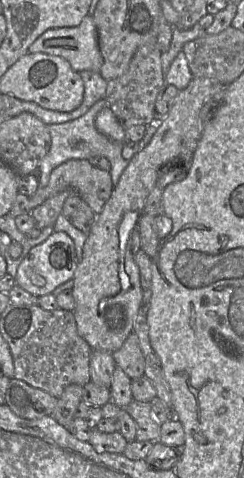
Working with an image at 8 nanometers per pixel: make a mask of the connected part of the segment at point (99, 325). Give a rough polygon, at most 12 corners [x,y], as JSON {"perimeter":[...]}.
{"perimeter":[[194,77],[87,234],[73,315],[120,349],[144,309],[129,238],[164,169],[188,162],[228,85]]}

